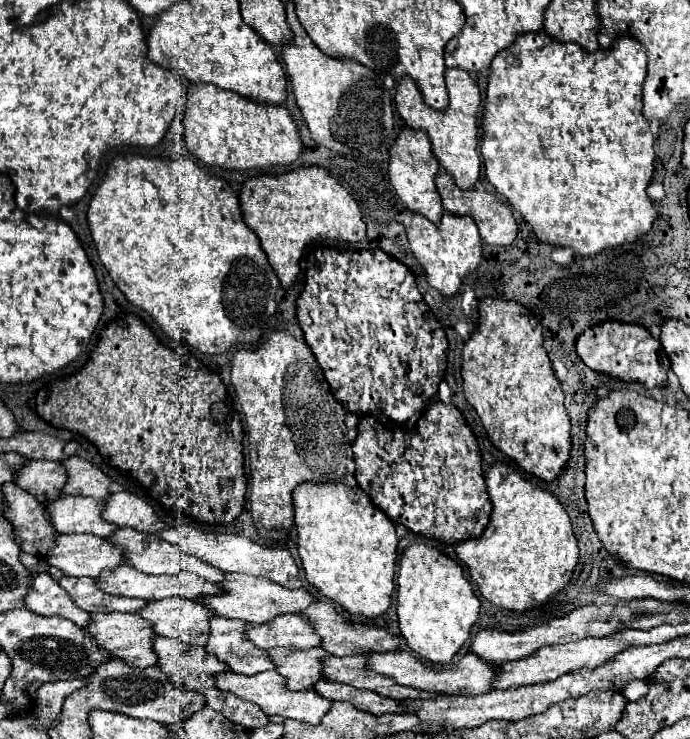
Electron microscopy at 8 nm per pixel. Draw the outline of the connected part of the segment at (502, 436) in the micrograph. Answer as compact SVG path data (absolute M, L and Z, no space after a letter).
M488 298L480 304L480 324L470 340L464 342L462 350L462 380L464 380L464 396L468 404L478 412L490 442L502 450L510 460L514 460L524 472L542 478L548 482L550 478L558 478L572 452L572 424L570 416L564 408L564 394L560 382L550 366L548 352L544 350L542 328L538 320L522 308L518 302L494 300Z

